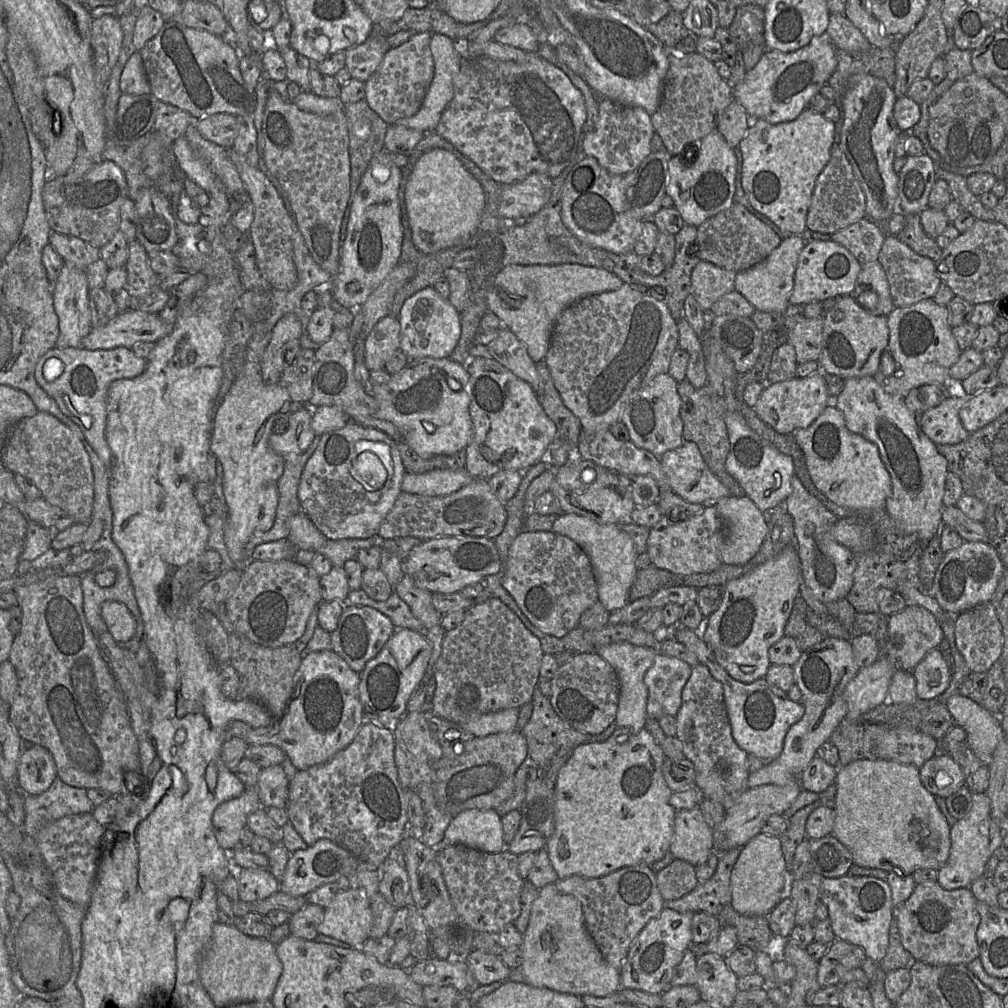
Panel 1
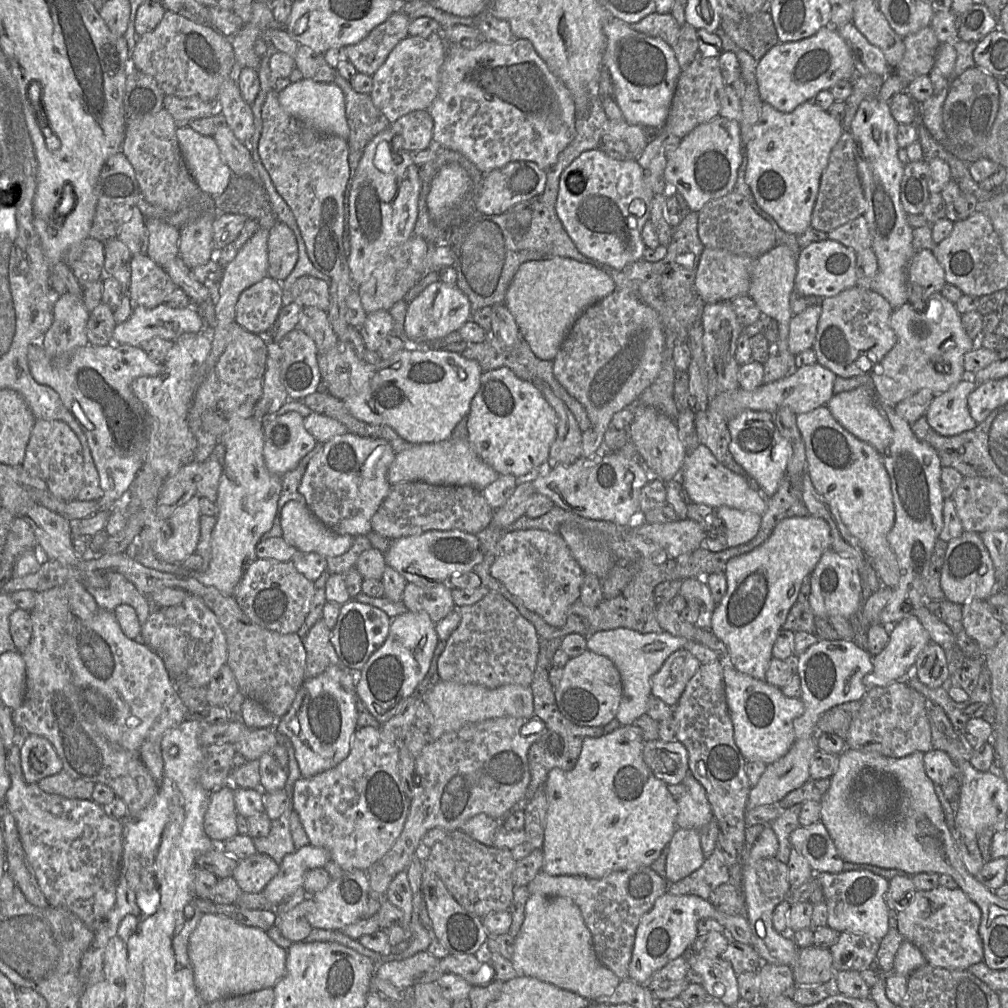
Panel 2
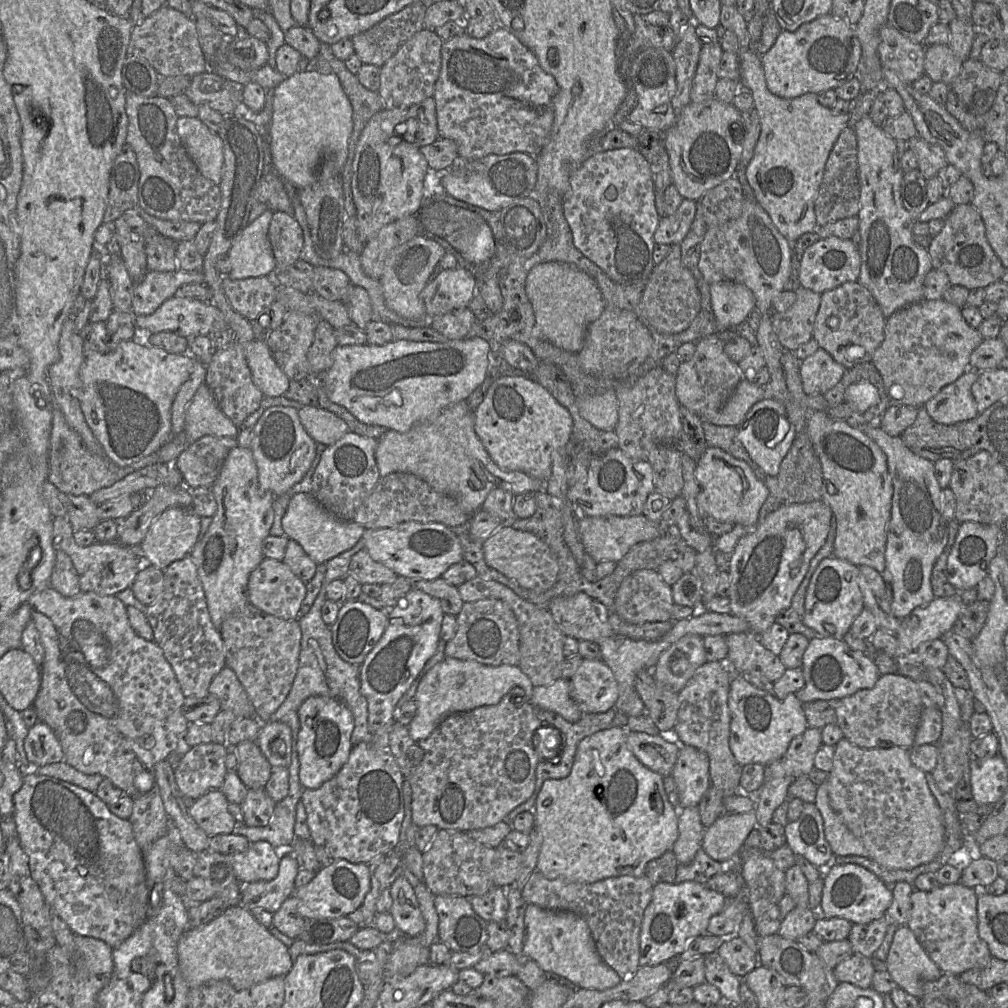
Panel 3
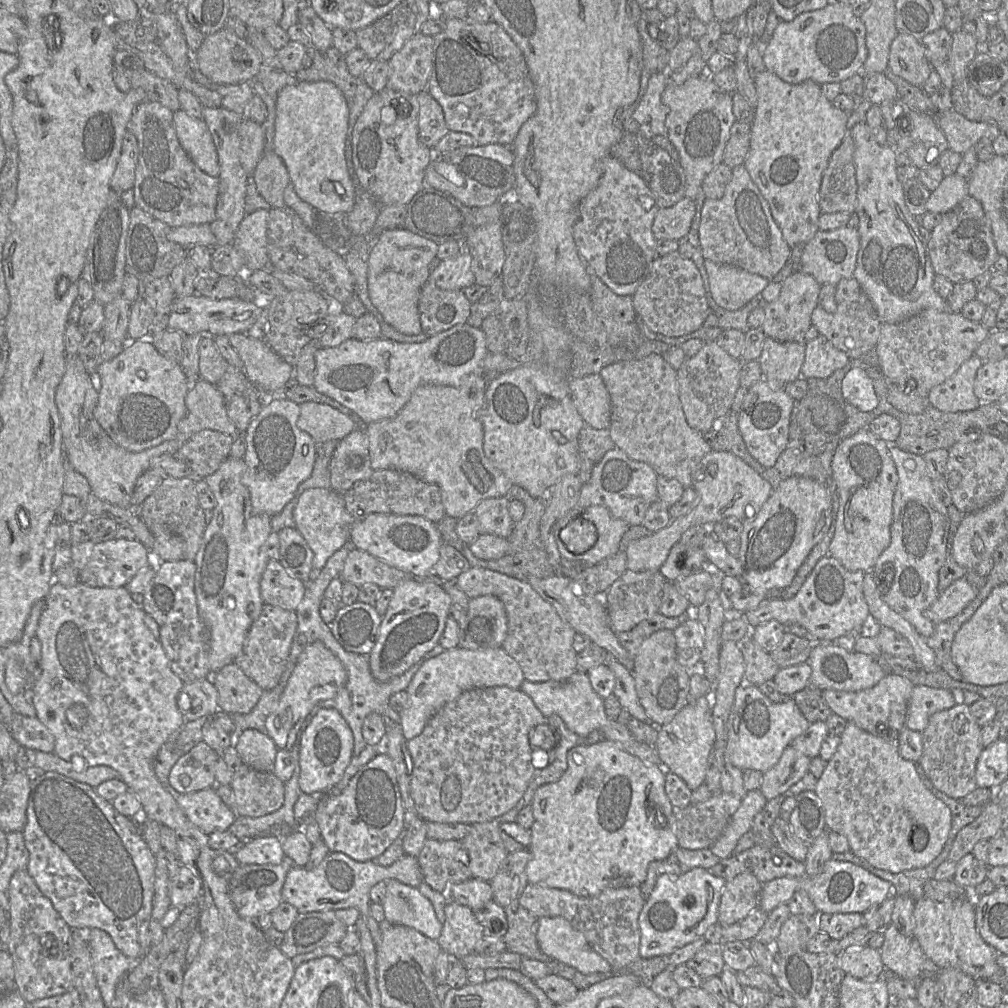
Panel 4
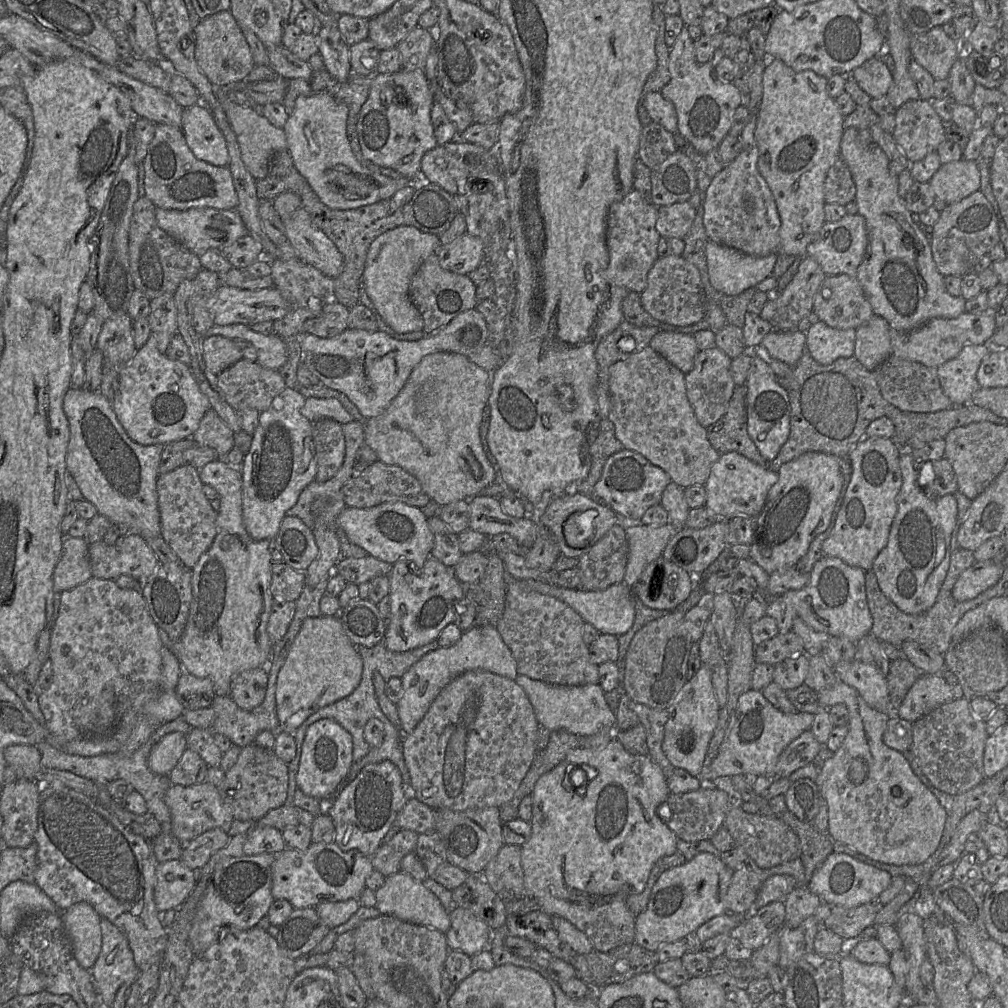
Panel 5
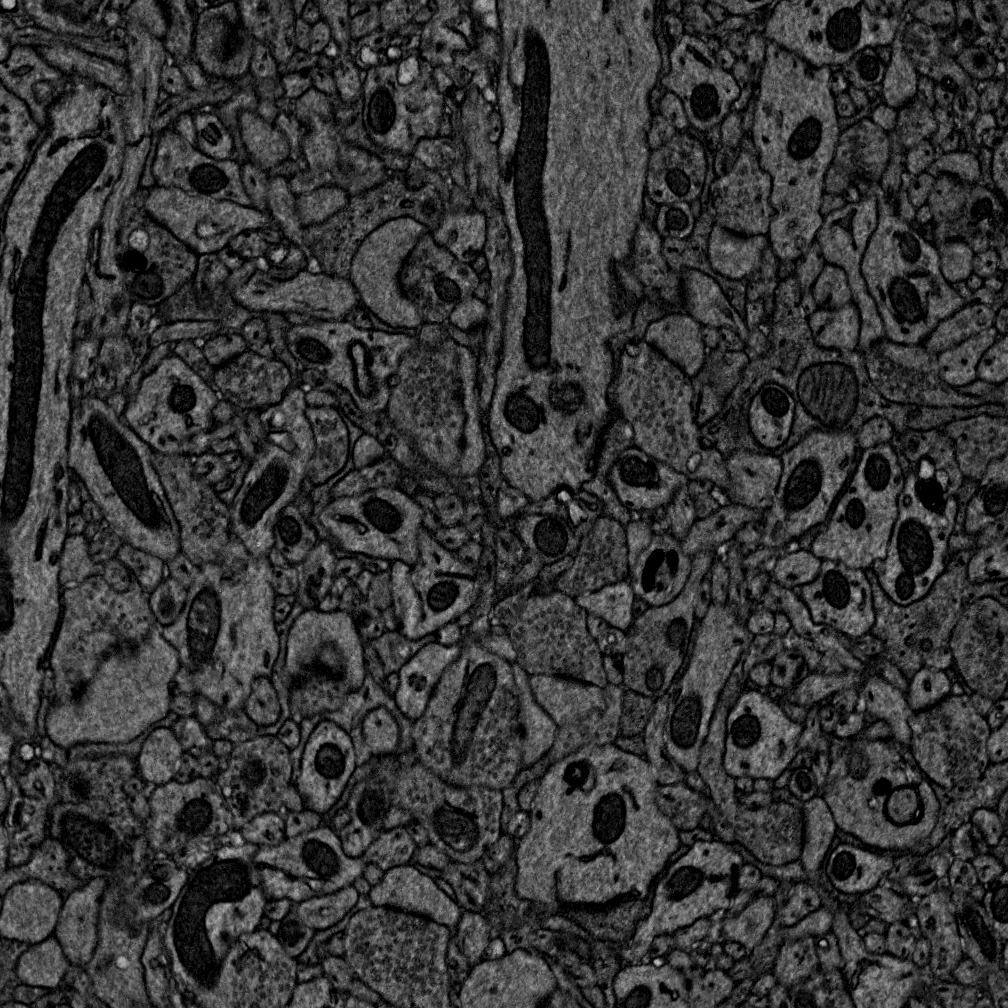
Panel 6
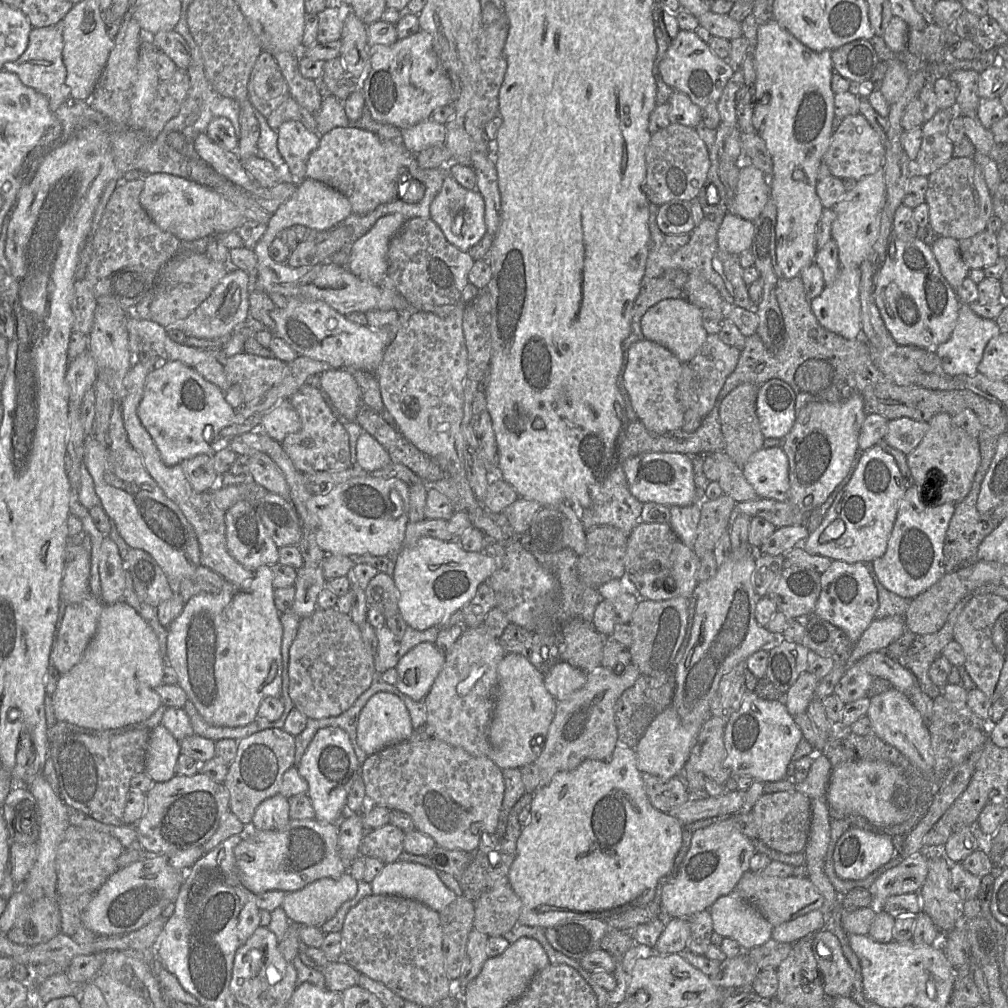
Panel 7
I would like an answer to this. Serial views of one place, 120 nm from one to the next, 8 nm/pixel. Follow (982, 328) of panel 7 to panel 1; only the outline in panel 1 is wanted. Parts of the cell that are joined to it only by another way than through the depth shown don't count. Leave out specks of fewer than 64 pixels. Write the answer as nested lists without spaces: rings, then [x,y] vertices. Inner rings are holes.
[[[957,386],[938,406],[927,410],[920,423],[921,431],[935,444],[958,444],[968,438],[969,433],[962,425],[959,412],[969,396],[956,391]]]

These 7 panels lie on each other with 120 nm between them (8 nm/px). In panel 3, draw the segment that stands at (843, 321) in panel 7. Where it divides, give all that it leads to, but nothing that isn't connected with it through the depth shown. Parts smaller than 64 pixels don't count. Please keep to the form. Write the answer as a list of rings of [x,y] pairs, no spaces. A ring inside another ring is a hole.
[[[819,347],[813,355],[799,363],[799,374],[804,393],[823,395],[840,381],[845,370],[842,364]]]

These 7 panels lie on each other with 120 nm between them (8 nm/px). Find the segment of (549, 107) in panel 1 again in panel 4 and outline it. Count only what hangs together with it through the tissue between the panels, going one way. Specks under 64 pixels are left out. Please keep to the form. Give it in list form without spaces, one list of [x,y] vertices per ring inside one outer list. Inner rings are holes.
[[[448,18],[445,19],[445,28],[433,36],[433,68],[426,87],[426,90],[440,104],[443,109],[446,125],[450,131],[465,132],[470,134],[476,145],[484,146],[488,144],[501,144],[510,146],[515,140],[521,126],[535,113],[536,98],[534,85],[529,75],[528,67],[520,48],[515,44],[508,33],[496,22],[491,21],[484,24],[470,23],[466,18]]]

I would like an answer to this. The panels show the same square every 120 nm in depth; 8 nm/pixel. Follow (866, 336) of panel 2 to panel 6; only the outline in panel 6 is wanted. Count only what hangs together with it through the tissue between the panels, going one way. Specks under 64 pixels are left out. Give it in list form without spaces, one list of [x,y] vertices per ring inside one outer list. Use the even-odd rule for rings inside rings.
[[[826,263],[812,287],[818,308],[836,310],[852,302],[852,292],[845,271]]]

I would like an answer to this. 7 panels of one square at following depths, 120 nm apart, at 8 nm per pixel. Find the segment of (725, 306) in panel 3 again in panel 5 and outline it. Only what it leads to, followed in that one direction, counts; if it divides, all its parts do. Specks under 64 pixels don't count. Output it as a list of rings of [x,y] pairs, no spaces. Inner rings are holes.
[[[708,240],[705,250],[711,286],[728,296],[742,293],[772,275],[777,253],[755,257]]]

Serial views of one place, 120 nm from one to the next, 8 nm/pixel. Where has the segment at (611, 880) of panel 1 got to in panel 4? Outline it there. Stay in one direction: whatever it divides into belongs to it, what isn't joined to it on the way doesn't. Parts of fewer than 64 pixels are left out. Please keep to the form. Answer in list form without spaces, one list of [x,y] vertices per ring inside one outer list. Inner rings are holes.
[[[529,883],[519,897],[519,902],[538,919],[541,917],[563,917],[566,919],[576,930],[585,936],[590,946],[611,965],[613,974],[624,973],[622,971],[640,957],[638,919],[646,900],[637,886],[608,888],[598,895],[582,897],[567,890]]]

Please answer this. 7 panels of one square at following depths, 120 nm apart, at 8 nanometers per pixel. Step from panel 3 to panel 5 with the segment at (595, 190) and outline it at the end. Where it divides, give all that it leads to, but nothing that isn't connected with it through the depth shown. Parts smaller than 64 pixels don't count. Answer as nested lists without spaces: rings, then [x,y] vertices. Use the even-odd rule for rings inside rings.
[[[635,189],[610,206],[606,220],[606,242],[610,259],[607,278],[612,284],[639,294],[645,290],[648,272],[659,258],[657,246],[661,236],[655,228],[657,214],[657,207],[651,199],[645,199]]]

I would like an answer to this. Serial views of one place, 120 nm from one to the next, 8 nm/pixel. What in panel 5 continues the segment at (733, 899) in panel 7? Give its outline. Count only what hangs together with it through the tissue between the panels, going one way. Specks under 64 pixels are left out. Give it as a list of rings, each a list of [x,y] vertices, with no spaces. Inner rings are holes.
[[[771,902],[759,909],[731,931],[731,938],[739,940],[752,951],[759,949],[776,931],[785,926],[786,910],[784,902]]]

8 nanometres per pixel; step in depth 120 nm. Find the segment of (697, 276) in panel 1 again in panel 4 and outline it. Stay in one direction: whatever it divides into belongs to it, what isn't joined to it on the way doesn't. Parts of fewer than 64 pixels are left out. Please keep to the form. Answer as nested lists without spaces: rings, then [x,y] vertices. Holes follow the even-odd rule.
[[[744,164],[729,167],[732,177],[720,199],[705,197],[699,228],[703,257],[719,264],[742,268],[772,280],[787,262],[791,248],[774,221],[769,204]]]

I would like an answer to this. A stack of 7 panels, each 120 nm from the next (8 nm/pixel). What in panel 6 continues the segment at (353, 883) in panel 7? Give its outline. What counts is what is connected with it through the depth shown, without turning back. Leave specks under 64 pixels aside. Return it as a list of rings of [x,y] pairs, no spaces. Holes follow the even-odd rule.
[[[352,885],[321,897],[313,897],[299,904],[293,910],[313,930],[324,930],[338,923],[356,905],[359,893]]]

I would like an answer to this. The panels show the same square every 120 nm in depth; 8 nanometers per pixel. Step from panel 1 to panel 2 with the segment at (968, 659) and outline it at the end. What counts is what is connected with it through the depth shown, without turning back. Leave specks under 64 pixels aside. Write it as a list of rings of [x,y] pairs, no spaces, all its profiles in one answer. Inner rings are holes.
[[[974,599],[963,604],[962,624],[967,636],[976,642],[984,654],[995,647],[1004,631],[1004,625],[993,615],[988,602],[981,599]]]

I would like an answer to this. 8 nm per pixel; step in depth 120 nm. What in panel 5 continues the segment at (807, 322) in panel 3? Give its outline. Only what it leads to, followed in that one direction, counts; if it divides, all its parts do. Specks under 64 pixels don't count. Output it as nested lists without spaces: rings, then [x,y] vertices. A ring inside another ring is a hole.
[[[805,255],[786,288],[782,292],[775,291],[767,300],[761,318],[771,324],[772,330],[797,329],[800,321],[812,313],[815,293],[825,277],[819,263]]]

